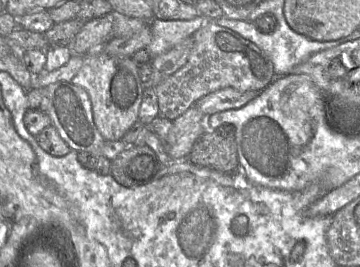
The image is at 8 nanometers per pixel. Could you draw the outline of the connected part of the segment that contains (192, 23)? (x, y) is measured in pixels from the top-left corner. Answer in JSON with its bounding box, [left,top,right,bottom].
[146,16,207,58]

